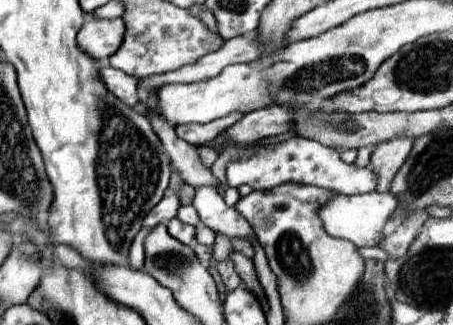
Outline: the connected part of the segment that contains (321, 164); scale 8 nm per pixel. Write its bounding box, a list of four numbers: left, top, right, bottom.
[226,136,376,194]

